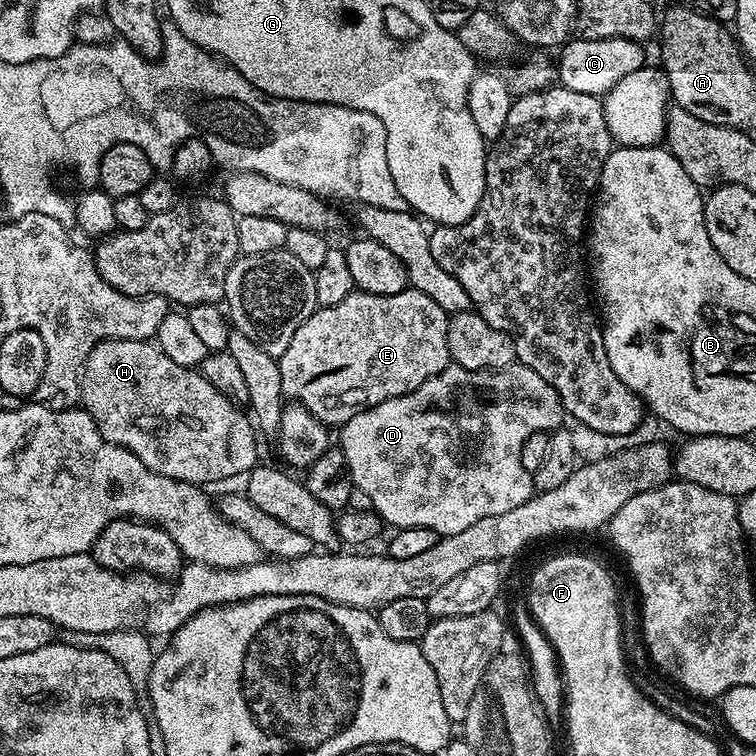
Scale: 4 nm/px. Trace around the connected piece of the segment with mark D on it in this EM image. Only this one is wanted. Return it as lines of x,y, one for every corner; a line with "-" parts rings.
517,362
499,372
471,372
450,366
410,394
354,414
339,429
338,448
345,456
354,487
369,495
372,511
384,519
385,525
396,530
426,526
440,537
453,536
474,522
482,522
482,518
507,514
533,496
532,473
522,466
522,442
530,434
551,433
564,420
566,413
554,386
524,364

